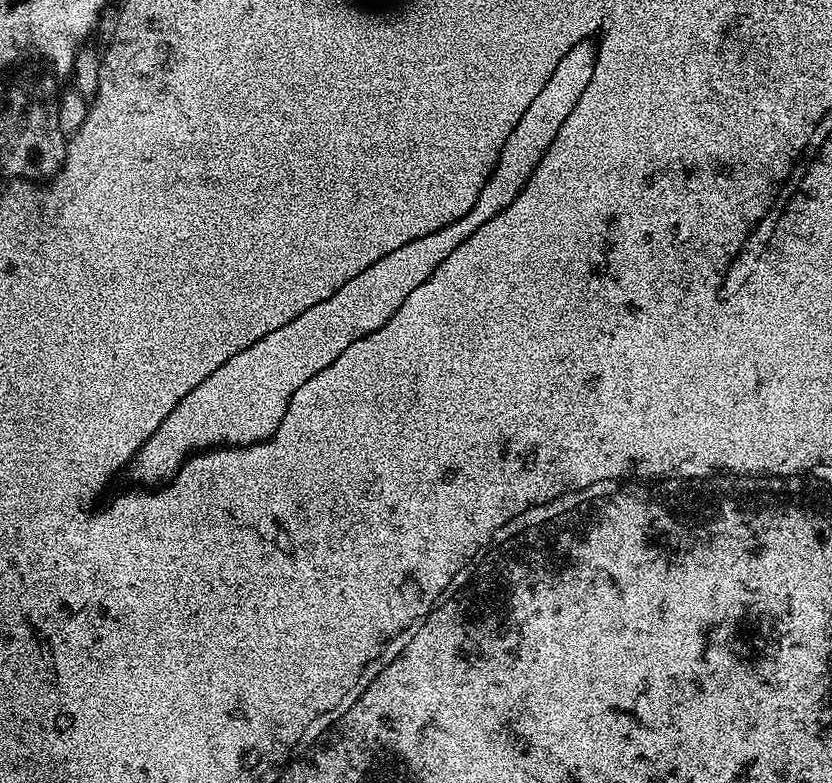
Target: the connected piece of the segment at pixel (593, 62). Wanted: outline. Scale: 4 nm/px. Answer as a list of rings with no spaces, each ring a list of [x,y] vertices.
[[[581,46],[573,50],[567,58],[562,58],[558,74],[552,76],[550,90],[544,91],[544,100],[536,100],[536,105],[528,108],[528,116],[522,117],[520,129],[512,135],[510,146],[504,151],[504,164],[498,166],[497,179],[490,181],[488,192],[482,198],[482,206],[478,210],[481,221],[497,216],[500,209],[517,203],[519,192],[524,189],[525,182],[532,176],[532,169],[538,166],[540,153],[547,150],[550,142],[554,142],[556,128],[562,126],[573,104],[578,102],[582,90],[586,90],[588,81],[596,75],[598,52],[595,47],[593,48]]]

